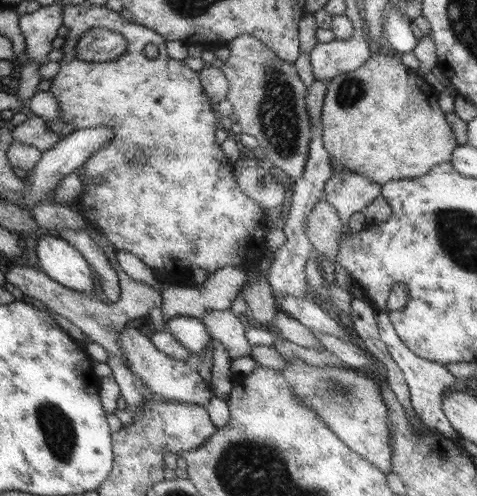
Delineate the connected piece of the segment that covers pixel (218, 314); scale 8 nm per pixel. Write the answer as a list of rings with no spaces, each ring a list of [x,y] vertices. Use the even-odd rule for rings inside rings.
[[[211,310],[205,312],[202,322],[209,336],[220,342],[232,360],[251,356],[252,346],[246,339],[247,322],[229,310]]]

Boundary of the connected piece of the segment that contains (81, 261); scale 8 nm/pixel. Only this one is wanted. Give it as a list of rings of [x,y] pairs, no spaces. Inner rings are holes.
[[[53,235],[41,236],[36,246],[36,258],[54,282],[83,294],[94,290],[93,268],[67,240]]]

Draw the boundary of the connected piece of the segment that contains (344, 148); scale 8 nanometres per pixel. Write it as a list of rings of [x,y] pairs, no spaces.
[[[381,53],[370,57],[360,68],[335,76],[325,91],[319,134],[329,156],[349,171],[384,185],[394,180],[419,177],[432,166],[451,162],[459,143],[440,109],[439,93],[418,72],[406,67],[398,55]]]

